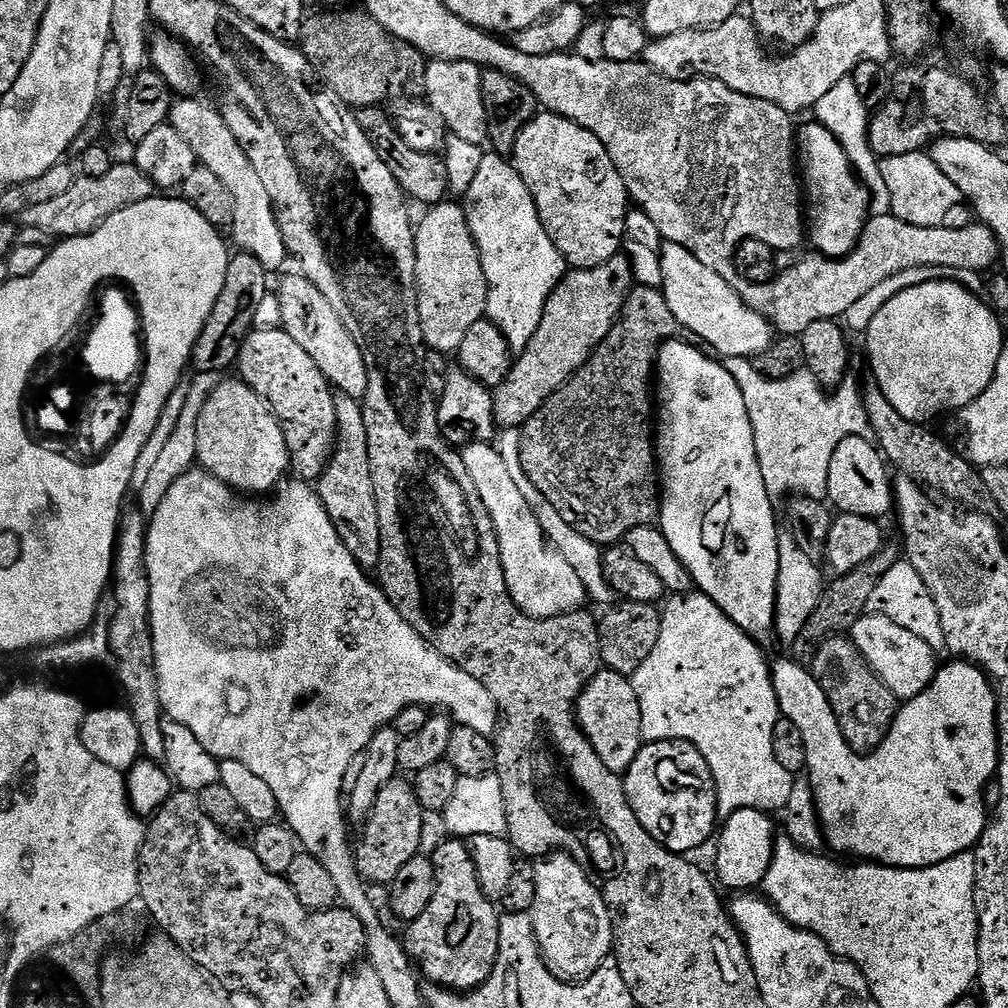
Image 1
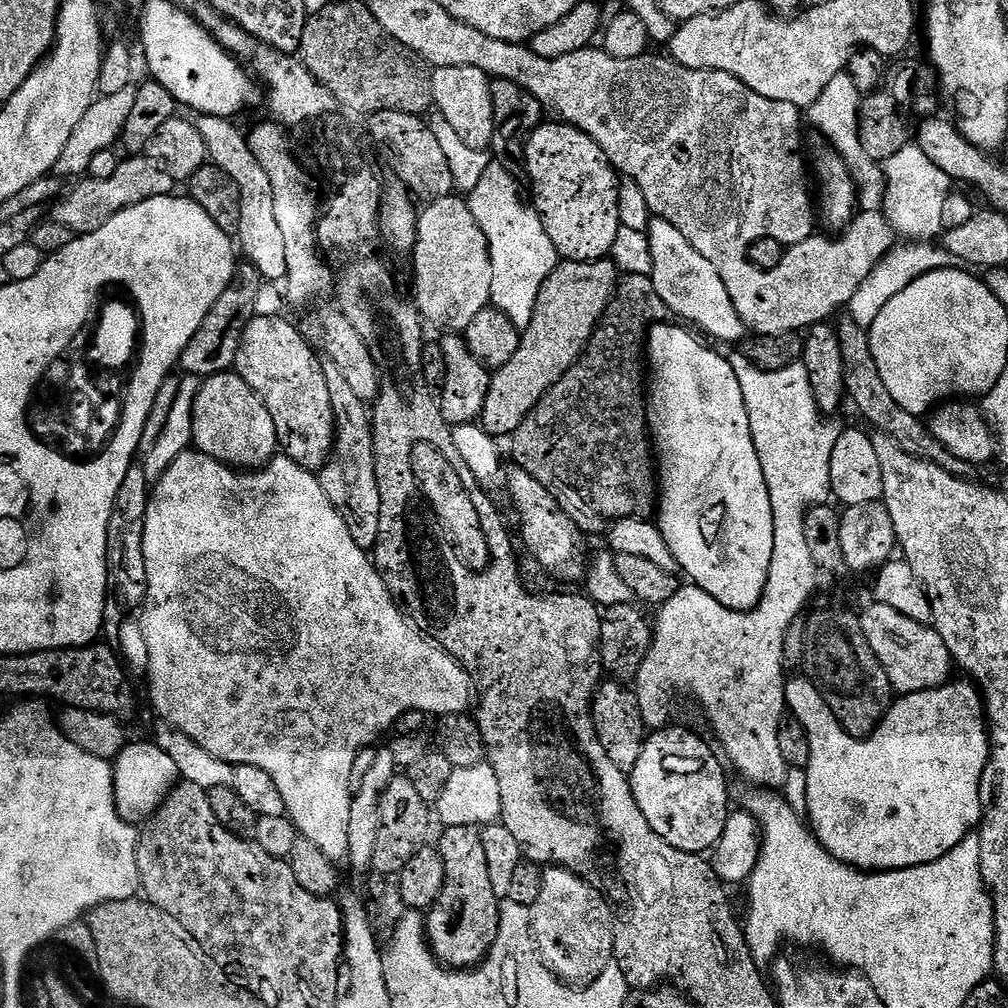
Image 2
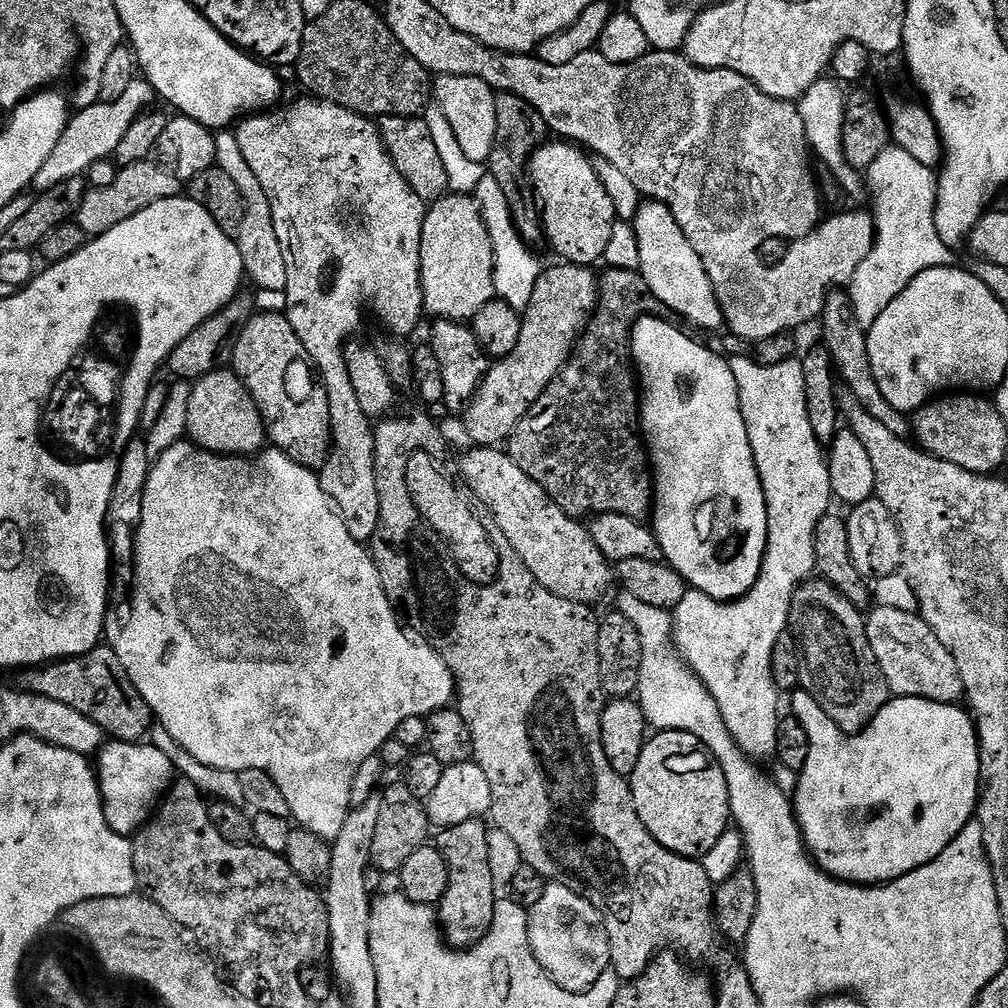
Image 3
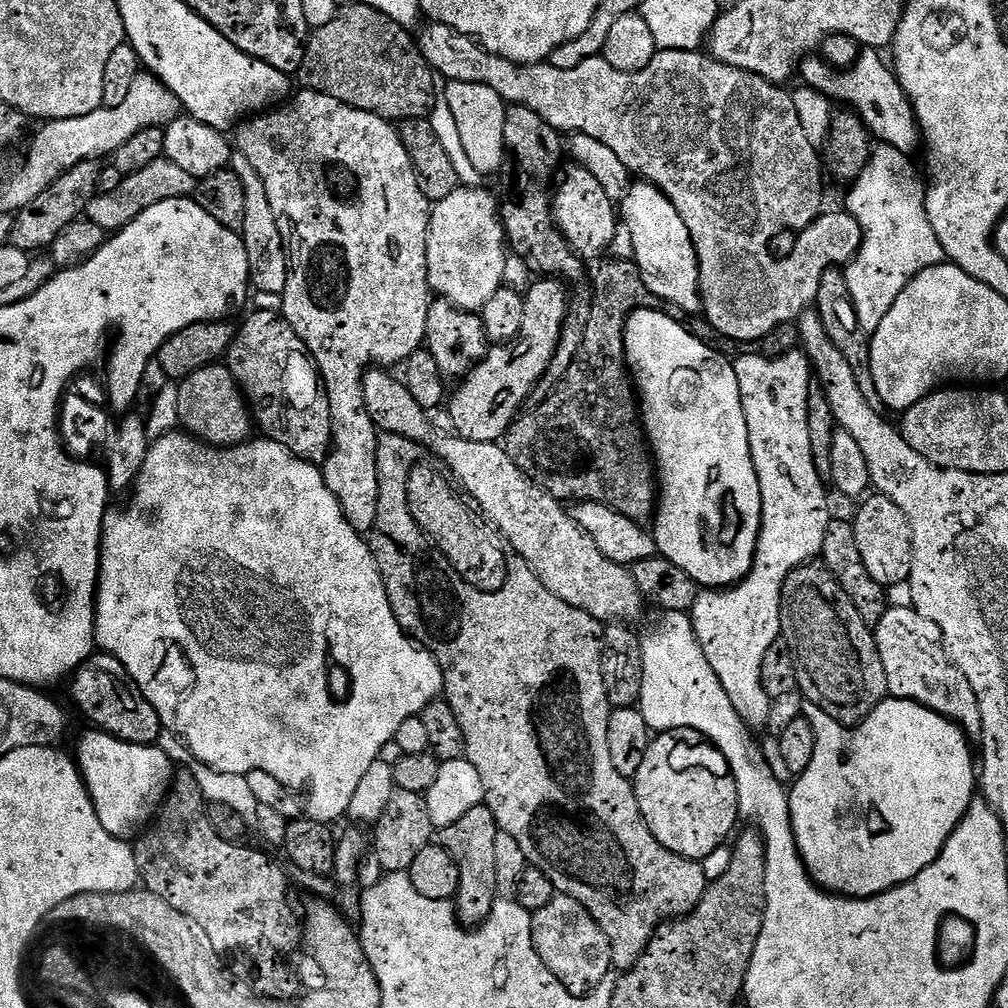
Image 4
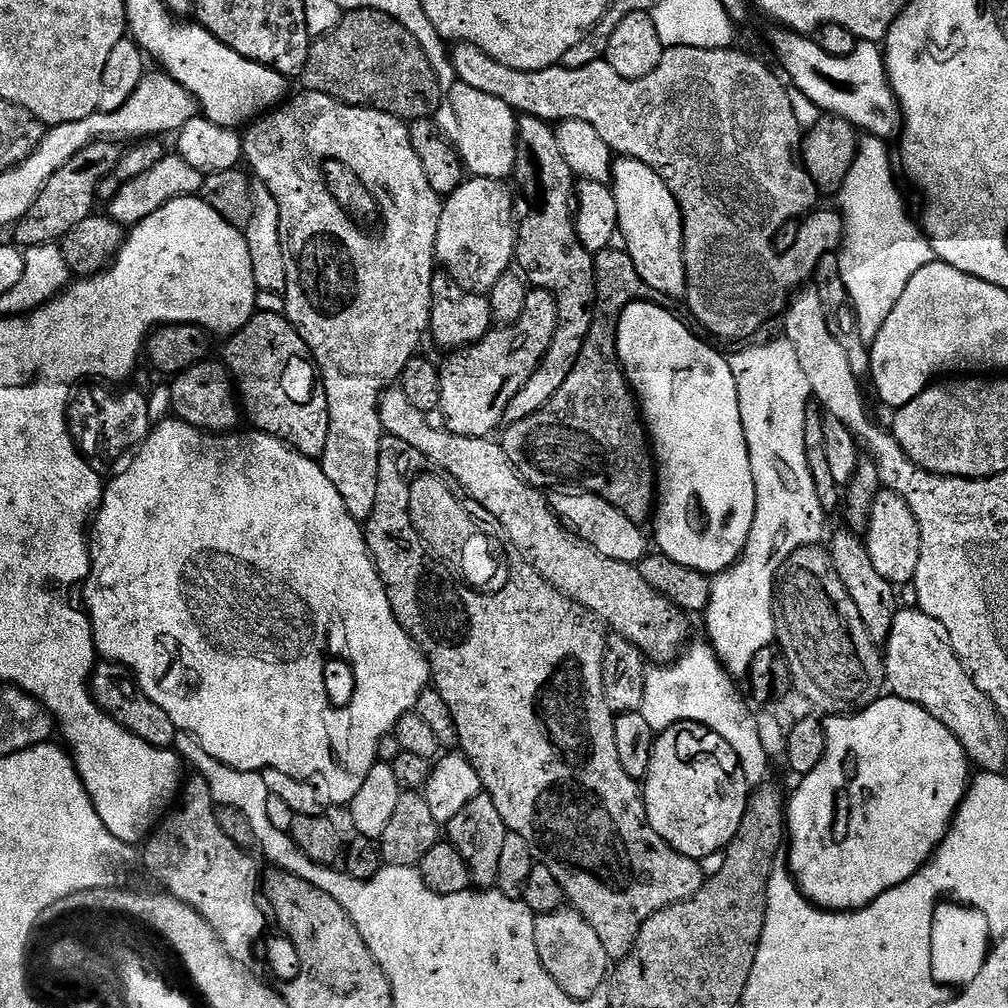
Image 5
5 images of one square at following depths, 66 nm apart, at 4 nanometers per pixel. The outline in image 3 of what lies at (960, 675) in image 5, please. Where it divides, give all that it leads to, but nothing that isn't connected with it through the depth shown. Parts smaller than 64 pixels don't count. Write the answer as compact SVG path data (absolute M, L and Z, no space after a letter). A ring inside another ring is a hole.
M876 606L867 613L866 631L874 658L880 663L888 683L889 693L896 696L921 696L943 704L954 704L965 699L964 683L954 658L946 646L938 642L923 616L916 612Z

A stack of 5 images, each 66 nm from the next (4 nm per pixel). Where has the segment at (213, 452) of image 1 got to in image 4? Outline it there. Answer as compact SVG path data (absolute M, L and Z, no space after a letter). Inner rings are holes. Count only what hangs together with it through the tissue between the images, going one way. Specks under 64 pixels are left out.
M223 363L194 370L194 374L179 381L179 386L178 414L183 431L195 436L197 440L204 441L205 444L215 444L217 448L243 444L253 435L254 417L248 402L239 384L232 377L232 371Z

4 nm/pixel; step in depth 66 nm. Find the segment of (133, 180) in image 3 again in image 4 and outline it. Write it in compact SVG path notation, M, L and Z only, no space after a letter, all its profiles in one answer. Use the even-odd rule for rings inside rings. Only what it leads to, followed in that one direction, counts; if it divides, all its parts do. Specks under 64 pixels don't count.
M161 158L150 162L150 166L145 166L143 170L138 170L138 174L125 176L122 186L117 186L115 190L100 192L89 202L86 218L106 234L115 234L134 222L138 214L150 210L150 206L158 206L158 202L191 197L196 191L197 183L197 177L186 174L182 166L174 166L174 162Z

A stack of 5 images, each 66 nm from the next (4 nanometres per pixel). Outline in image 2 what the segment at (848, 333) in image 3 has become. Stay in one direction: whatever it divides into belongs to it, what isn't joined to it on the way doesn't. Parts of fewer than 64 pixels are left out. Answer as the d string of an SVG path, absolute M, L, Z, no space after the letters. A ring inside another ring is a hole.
M845 339L842 344L844 351L844 390L847 399L864 415L868 424L876 427L875 431L881 436L889 436L903 452L919 458L932 458L938 452L938 445L932 439L925 425L915 416L907 415L890 398L890 394L880 381L872 355L868 349L867 339L860 340Z

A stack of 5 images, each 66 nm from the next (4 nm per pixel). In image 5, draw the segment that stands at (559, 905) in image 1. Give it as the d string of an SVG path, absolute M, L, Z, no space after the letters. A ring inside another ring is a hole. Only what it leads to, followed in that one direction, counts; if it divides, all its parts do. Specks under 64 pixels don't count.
M561 910L537 915L534 942L538 946L538 958L542 966L550 978L554 978L554 982L558 982L558 986L570 994L570 998L585 1000L605 987L610 976L606 946L602 946L598 934L594 934L594 926L590 926L590 922L586 922L580 912Z

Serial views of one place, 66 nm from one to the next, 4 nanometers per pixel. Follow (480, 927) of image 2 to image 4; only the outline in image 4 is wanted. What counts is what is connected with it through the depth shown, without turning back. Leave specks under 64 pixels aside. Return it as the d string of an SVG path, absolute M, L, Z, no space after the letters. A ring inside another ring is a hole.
M486 806L469 810L466 814L462 814L462 818L458 818L458 822L439 829L438 843L440 847L452 855L458 866L460 881L454 903L456 919L465 926L472 926L477 922L484 921L488 916L488 911L496 905L498 877L494 859L494 842L499 833L500 827L496 825L494 814Z

